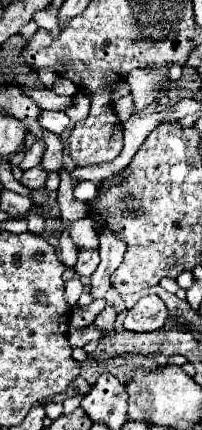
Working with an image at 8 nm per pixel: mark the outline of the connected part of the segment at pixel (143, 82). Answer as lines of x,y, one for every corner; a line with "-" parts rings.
166,64
166,68
162,68
162,70
146,70
146,68
132,70
126,76
126,82
132,88
132,96
134,96
134,104
136,104
136,114
142,112
148,104
152,104
158,98
160,88
162,88
160,82
168,80
170,66
172,64

